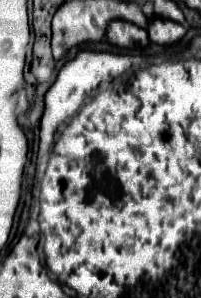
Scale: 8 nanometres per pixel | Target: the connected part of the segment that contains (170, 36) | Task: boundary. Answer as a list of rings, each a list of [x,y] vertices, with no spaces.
[[[149,17],[147,31],[149,31],[149,39],[159,45],[175,43],[185,35],[185,29],[179,23],[169,19],[157,19],[157,17]]]

